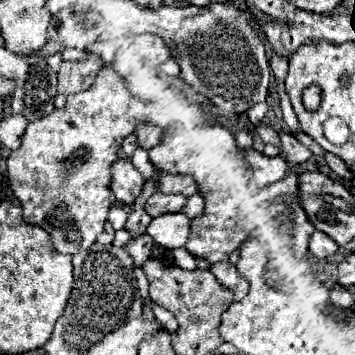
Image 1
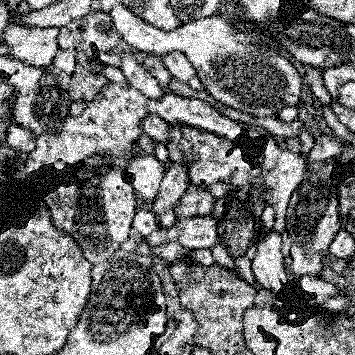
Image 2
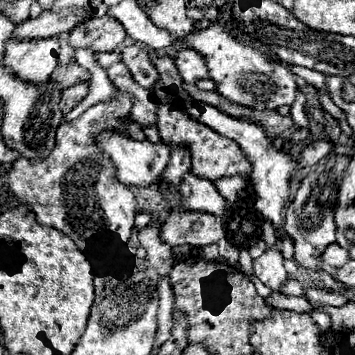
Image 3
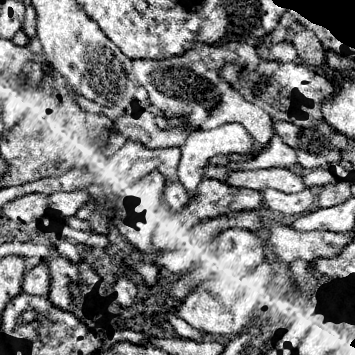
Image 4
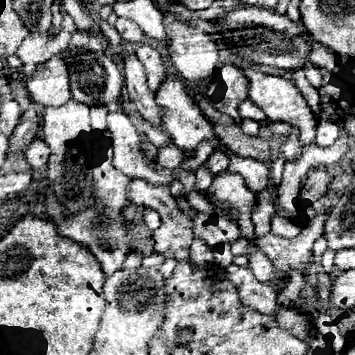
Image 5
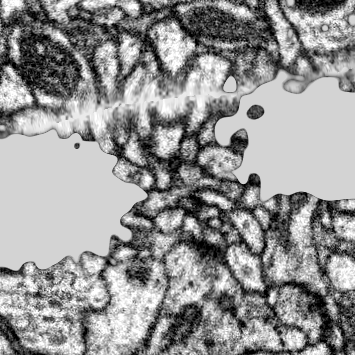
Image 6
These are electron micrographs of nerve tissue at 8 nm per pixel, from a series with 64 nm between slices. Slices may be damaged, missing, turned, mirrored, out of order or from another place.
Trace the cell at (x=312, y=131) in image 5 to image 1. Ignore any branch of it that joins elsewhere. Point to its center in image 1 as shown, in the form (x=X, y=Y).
(x=223, y=54)

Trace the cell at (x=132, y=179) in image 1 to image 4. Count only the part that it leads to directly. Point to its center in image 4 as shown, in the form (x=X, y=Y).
(x=198, y=147)

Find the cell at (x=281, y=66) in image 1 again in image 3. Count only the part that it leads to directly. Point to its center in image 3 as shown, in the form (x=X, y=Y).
(x=325, y=100)

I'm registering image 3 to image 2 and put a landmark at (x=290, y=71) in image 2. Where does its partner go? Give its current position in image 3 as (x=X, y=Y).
(x=289, y=74)

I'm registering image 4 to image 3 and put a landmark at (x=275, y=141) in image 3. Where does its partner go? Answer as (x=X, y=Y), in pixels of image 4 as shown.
(x=154, y=278)

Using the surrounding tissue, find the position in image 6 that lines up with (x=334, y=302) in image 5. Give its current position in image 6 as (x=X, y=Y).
(x=338, y=286)

